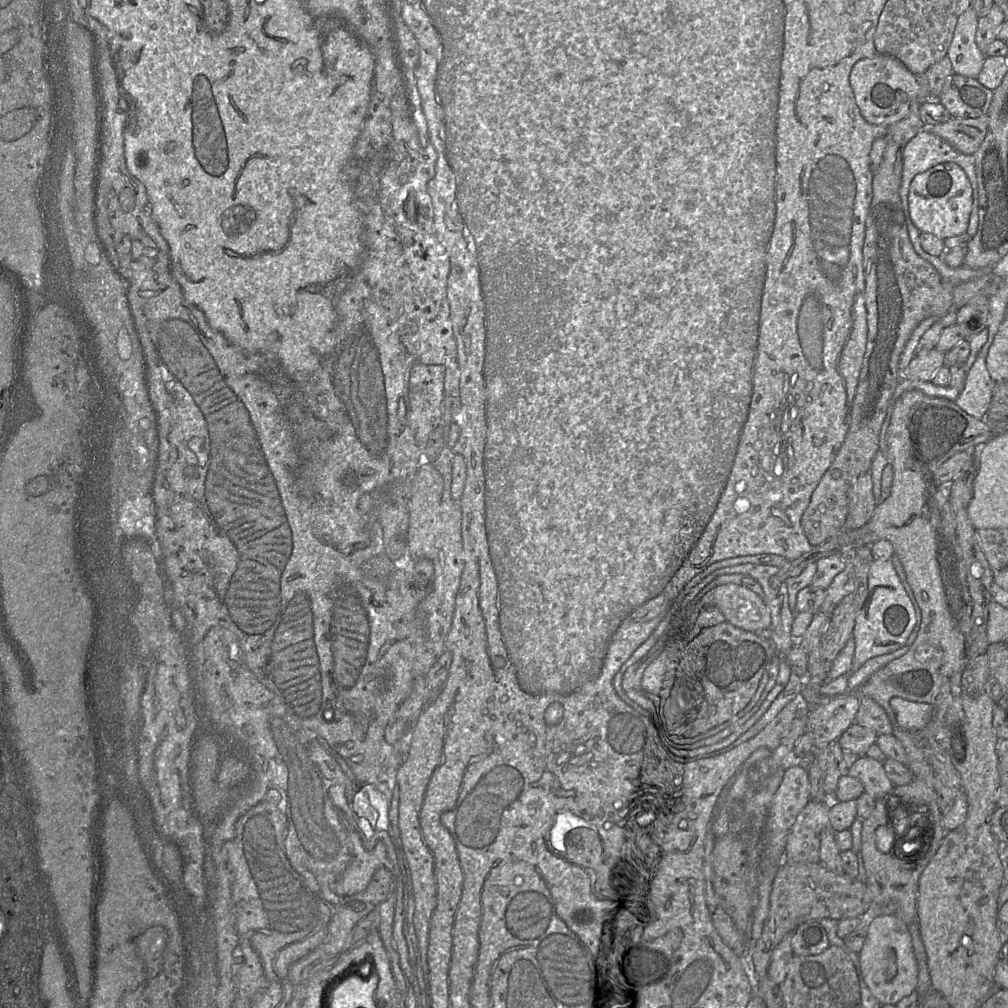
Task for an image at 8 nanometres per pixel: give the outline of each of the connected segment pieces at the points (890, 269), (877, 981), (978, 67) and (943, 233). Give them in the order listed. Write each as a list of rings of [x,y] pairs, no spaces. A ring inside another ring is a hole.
[[[925,75],[916,76],[920,87],[918,97],[908,115],[887,128],[883,160],[873,177],[873,196],[866,219],[863,246],[868,325],[866,351],[846,438],[813,491],[801,518],[801,526],[812,546],[825,542],[845,526],[849,488],[860,474],[870,472],[872,460],[879,450],[880,430],[888,406],[901,381],[900,355],[915,328],[926,318],[941,319],[949,312],[957,311],[977,295],[990,297],[1001,286],[1001,280],[992,272],[953,285],[945,281],[930,262],[917,254],[910,241],[899,195],[903,151],[908,142],[926,128],[920,115],[921,104],[934,100]]]
[[[877,913],[866,920],[867,936],[859,952],[861,974],[872,995],[881,1005],[896,1005],[911,994],[917,985],[918,963],[909,927],[896,916],[887,913]]]
[[[972,7],[958,18],[947,57],[951,61],[954,74],[976,78],[982,70],[985,54],[976,43],[978,17]]]
[[[955,163],[938,164],[914,177],[909,190],[909,213],[912,222],[920,232],[930,233],[942,240],[964,234],[972,212],[972,187],[963,169]]]

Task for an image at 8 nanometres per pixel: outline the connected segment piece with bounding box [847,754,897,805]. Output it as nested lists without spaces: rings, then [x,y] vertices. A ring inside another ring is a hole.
[[[866,754],[858,757],[847,774],[859,779],[864,786],[864,791],[875,800],[885,800],[888,805],[891,799],[897,797],[892,794],[896,786],[887,776],[883,763]]]

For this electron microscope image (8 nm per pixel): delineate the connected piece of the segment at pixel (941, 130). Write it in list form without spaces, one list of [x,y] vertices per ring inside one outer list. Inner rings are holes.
[[[988,115],[978,118],[950,118],[937,126],[927,127],[930,132],[949,143],[955,150],[973,155],[983,142],[989,126]]]

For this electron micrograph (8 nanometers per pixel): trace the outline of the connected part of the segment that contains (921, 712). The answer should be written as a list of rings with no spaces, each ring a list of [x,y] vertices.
[[[899,697],[890,700],[897,722],[910,732],[920,733],[933,716],[934,707],[928,703],[915,702]]]

